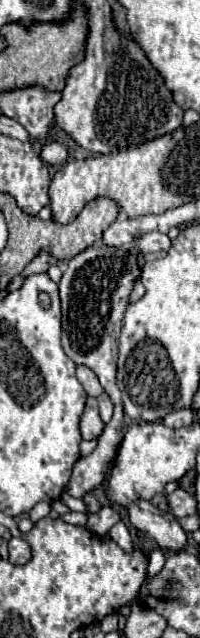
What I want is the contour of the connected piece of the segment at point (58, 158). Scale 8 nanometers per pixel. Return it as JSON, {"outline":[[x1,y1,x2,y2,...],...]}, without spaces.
{"outline":[[45,141,41,145,41,159,49,165,61,165,67,159,67,155,69,155,67,147,57,141]]}

